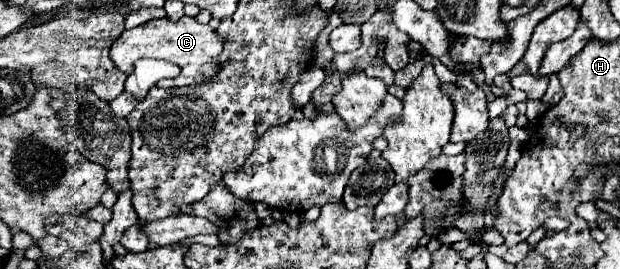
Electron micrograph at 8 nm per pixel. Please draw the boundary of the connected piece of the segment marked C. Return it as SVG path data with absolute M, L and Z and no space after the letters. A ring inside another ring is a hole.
M167 16L151 20L143 26L125 30L113 44L111 44L111 60L115 66L129 74L133 70L133 62L139 58L163 58L181 68L181 74L177 78L169 78L159 82L161 88L173 88L173 86L191 86L191 84L201 84L203 80L211 78L219 70L219 60L217 56L221 54L223 48L223 38L215 34L209 26L199 24L191 16L181 16L177 22L171 22Z

